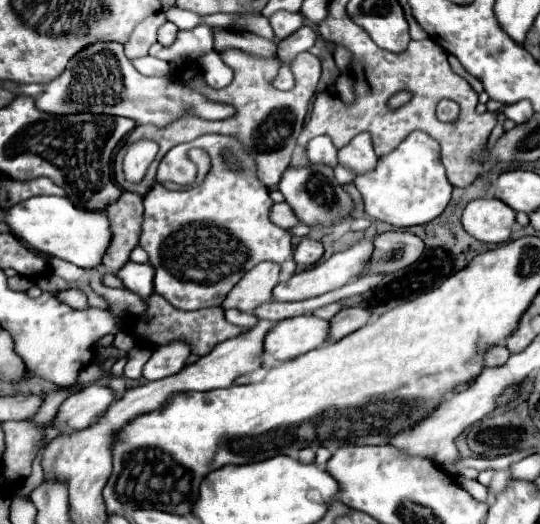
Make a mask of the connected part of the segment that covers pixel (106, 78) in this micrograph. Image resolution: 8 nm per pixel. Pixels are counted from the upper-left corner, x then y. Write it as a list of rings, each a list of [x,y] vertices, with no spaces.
[[[97,42],[81,52],[77,52],[65,72],[51,80],[43,94],[35,98],[35,106],[41,112],[67,116],[67,114],[111,114],[125,116],[137,124],[165,126],[175,118],[191,112],[205,120],[225,120],[233,114],[233,106],[217,104],[205,100],[205,96],[193,92],[191,88],[171,82],[171,78],[149,78],[135,70],[135,66],[125,58],[119,42]]]

